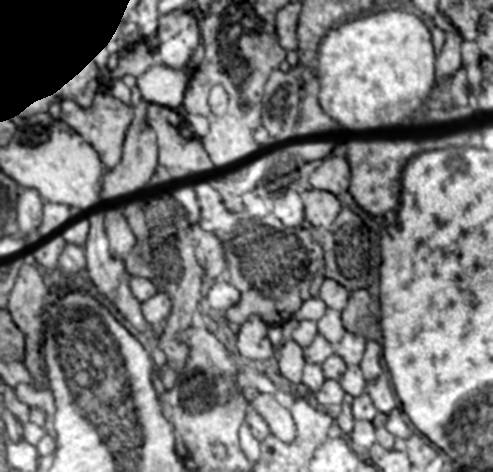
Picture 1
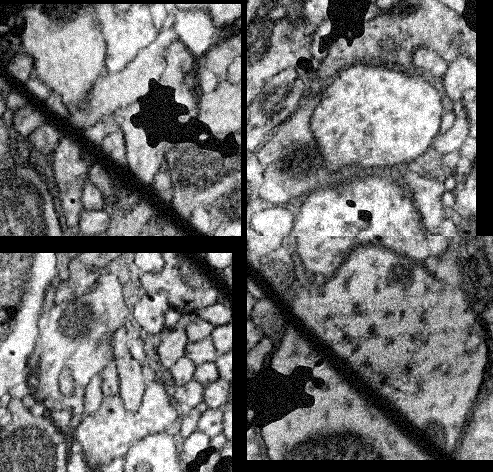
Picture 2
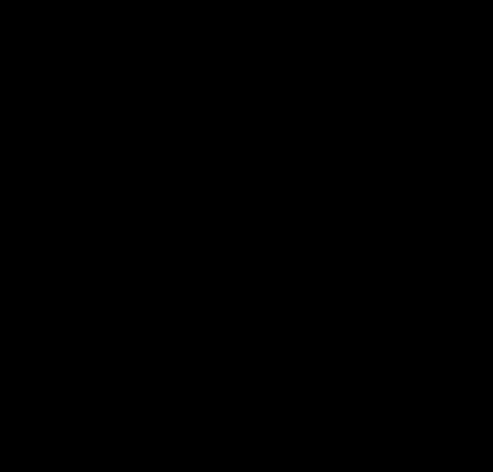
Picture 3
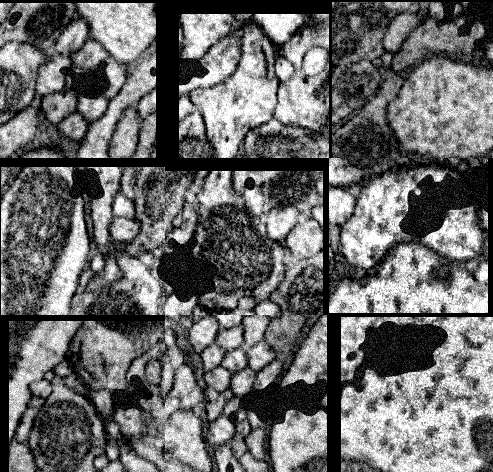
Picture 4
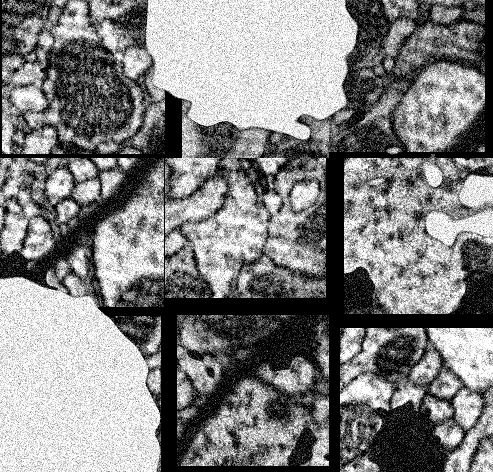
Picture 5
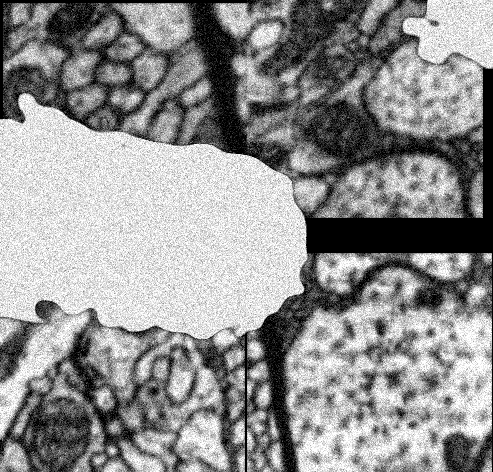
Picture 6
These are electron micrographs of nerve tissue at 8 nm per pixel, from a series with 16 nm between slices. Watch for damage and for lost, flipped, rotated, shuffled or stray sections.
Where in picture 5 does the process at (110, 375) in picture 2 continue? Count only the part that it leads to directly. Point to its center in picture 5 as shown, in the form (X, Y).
(155, 379)

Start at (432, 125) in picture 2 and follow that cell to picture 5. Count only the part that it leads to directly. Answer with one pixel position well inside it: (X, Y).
(460, 121)

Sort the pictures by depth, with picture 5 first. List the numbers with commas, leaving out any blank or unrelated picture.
5, 6, 4, 1, 2

